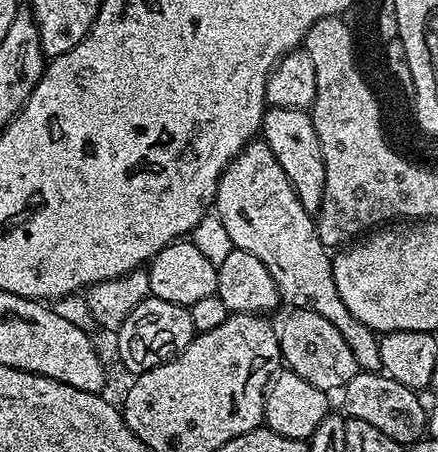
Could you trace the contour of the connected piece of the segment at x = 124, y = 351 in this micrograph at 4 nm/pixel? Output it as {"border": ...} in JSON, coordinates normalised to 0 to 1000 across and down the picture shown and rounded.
{"border":[[[338,657],[306,684],[265,735],[269,748],[269,792],[297,832],[313,832],[384,801],[443,750],[445,726],[427,679],[384,673],[384,664]]]}

